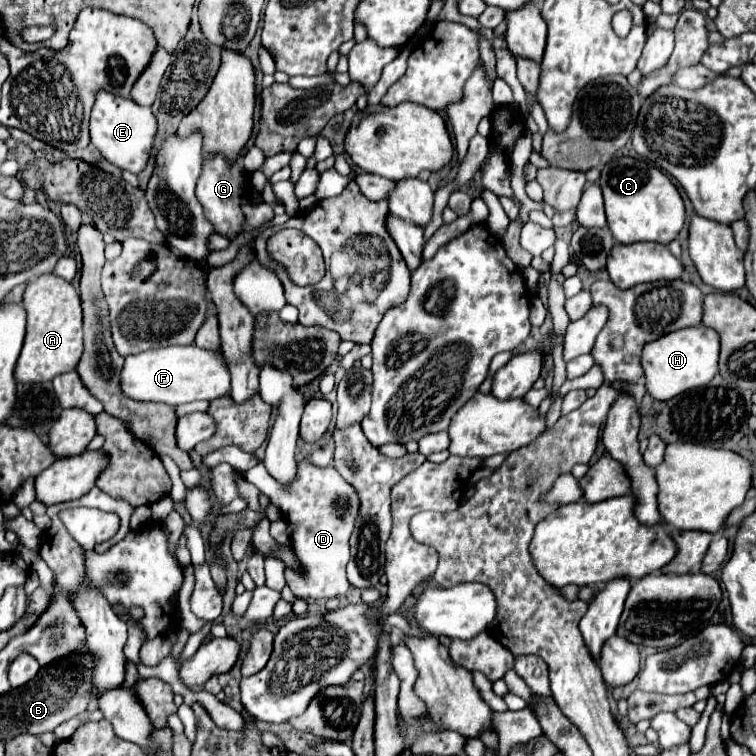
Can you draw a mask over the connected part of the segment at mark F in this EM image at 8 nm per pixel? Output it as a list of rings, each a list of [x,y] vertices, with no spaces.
[[[195,344],[167,346],[127,356],[125,368],[121,372],[121,388],[123,394],[135,400],[153,400],[165,402],[169,406],[181,406],[195,400],[215,400],[227,396],[231,390],[231,372],[219,350],[203,350]]]

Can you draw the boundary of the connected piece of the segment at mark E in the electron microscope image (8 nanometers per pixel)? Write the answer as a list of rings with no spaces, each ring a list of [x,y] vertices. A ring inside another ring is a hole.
[[[99,90],[91,110],[89,132],[91,132],[91,144],[101,152],[105,160],[109,160],[111,164],[123,170],[139,174],[147,164],[153,136],[157,132],[157,122],[151,108],[139,106],[131,102],[131,98],[123,98],[107,90]]]

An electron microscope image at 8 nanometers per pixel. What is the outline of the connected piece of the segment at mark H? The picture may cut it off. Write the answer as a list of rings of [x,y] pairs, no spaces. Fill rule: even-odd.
[[[691,326],[669,332],[643,348],[641,356],[647,376],[647,392],[655,400],[671,400],[673,396],[707,386],[717,374],[719,362],[719,334],[707,326]]]

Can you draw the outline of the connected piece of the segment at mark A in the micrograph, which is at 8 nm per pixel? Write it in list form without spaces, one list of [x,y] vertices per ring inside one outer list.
[[[43,274],[27,284],[23,294],[23,306],[27,312],[27,334],[15,366],[15,380],[49,382],[57,374],[75,370],[83,354],[81,302],[77,290],[67,280],[55,274]]]

